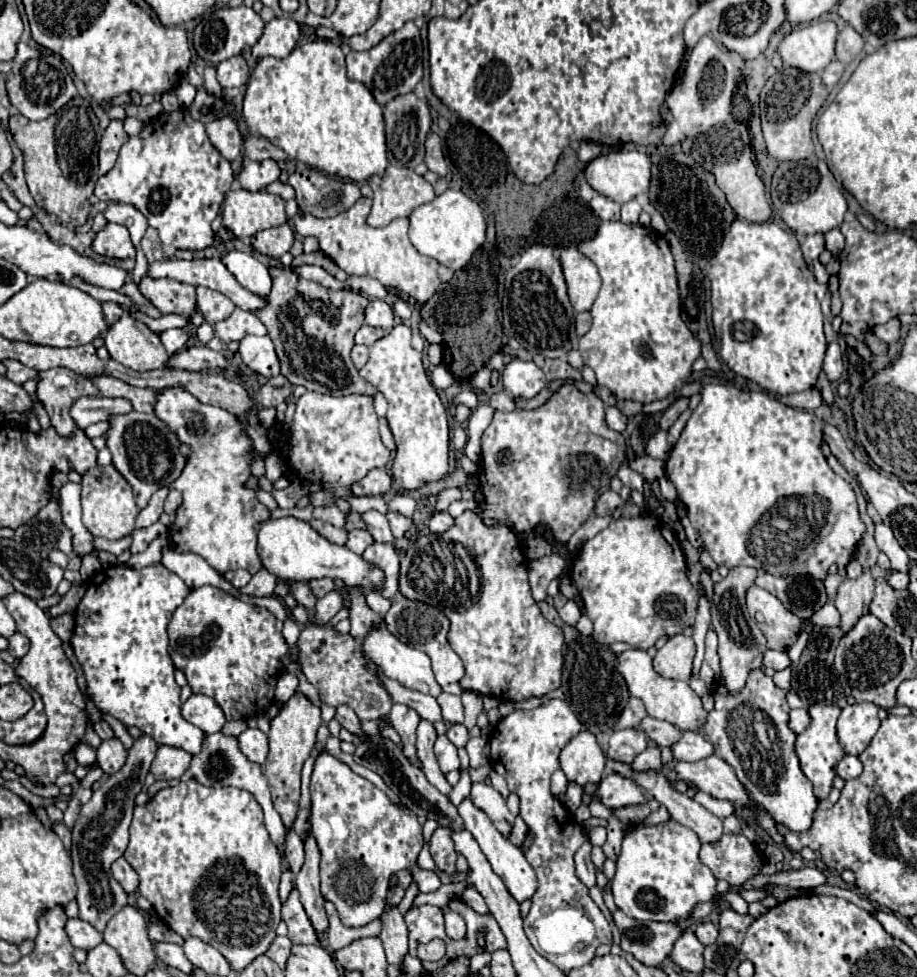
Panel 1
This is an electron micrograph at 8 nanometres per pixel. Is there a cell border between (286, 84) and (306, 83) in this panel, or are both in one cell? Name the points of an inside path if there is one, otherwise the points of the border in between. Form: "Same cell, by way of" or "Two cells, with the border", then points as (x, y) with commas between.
Same cell, by way of (296, 86)

